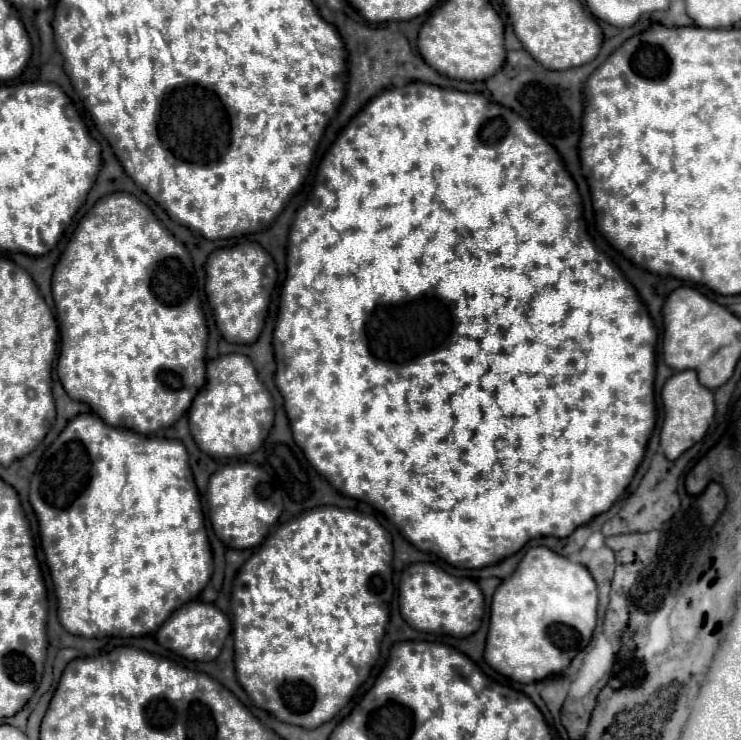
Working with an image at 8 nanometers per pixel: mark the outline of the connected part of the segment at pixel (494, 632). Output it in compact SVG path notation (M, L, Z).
M532 547L516 571L494 591L486 637L486 663L518 683L540 681L568 667L572 657L590 641L596 625L598 591L584 565L550 551Z

